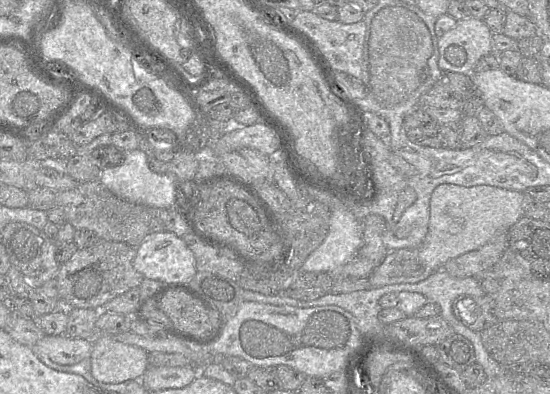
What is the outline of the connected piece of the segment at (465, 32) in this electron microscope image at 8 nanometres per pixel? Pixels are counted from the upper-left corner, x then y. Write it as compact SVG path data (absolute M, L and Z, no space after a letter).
M467 17L438 38L438 67L442 72L470 75L478 61L493 53L492 33L483 19Z

